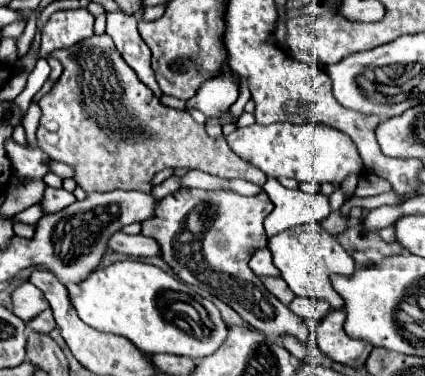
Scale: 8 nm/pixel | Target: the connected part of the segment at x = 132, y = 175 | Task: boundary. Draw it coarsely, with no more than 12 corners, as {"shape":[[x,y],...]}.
{"shape":[[110,36],[50,56],[38,146],[84,192],[266,176],[168,108]]}

